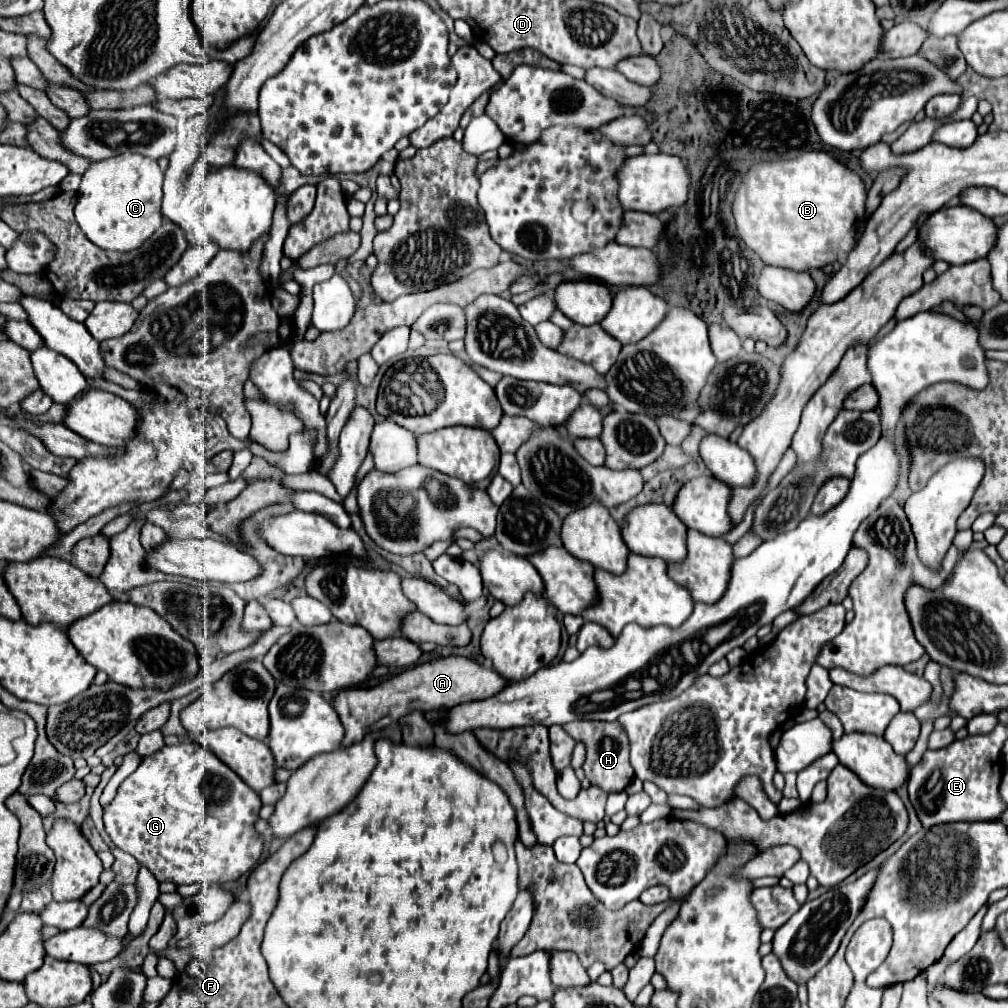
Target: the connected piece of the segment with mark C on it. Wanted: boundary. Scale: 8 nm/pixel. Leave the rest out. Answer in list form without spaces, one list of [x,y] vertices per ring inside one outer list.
[[[119,154],[103,162],[95,162],[83,174],[79,198],[75,204],[75,220],[83,234],[103,250],[131,252],[141,248],[163,224],[163,172],[159,164],[141,154]]]

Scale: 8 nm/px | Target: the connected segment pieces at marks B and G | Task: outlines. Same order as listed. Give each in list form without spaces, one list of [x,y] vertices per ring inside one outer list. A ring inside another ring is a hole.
[[[811,150],[811,152],[807,152],[807,154],[801,154],[799,158],[791,158],[791,160],[779,158],[779,162],[761,162],[759,166],[751,166],[751,170],[749,170],[749,174],[747,174],[747,182],[743,182],[743,186],[739,188],[739,194],[735,196],[733,214],[735,214],[735,224],[737,224],[737,230],[739,230],[741,238],[743,238],[743,242],[745,242],[751,250],[755,250],[767,266],[787,268],[787,270],[795,270],[795,272],[809,272],[809,270],[813,270],[813,268],[823,268],[823,266],[827,266],[827,264],[837,262],[837,260],[839,260],[839,254],[849,254],[849,252],[855,248],[855,244],[857,244],[857,240],[855,240],[855,236],[857,236],[857,224],[859,224],[863,218],[867,218],[867,216],[865,216],[865,214],[867,214],[865,202],[867,202],[867,188],[865,188],[863,180],[861,180],[855,172],[851,172],[849,168],[845,168],[843,164],[839,164],[839,162],[837,162],[835,158],[831,158],[829,154],[819,152],[819,150]]]
[[[197,742],[163,746],[141,760],[139,768],[121,782],[117,796],[105,806],[105,832],[117,848],[131,854],[159,882],[225,884],[249,872],[263,854],[263,836],[255,830],[261,800],[227,764]]]

